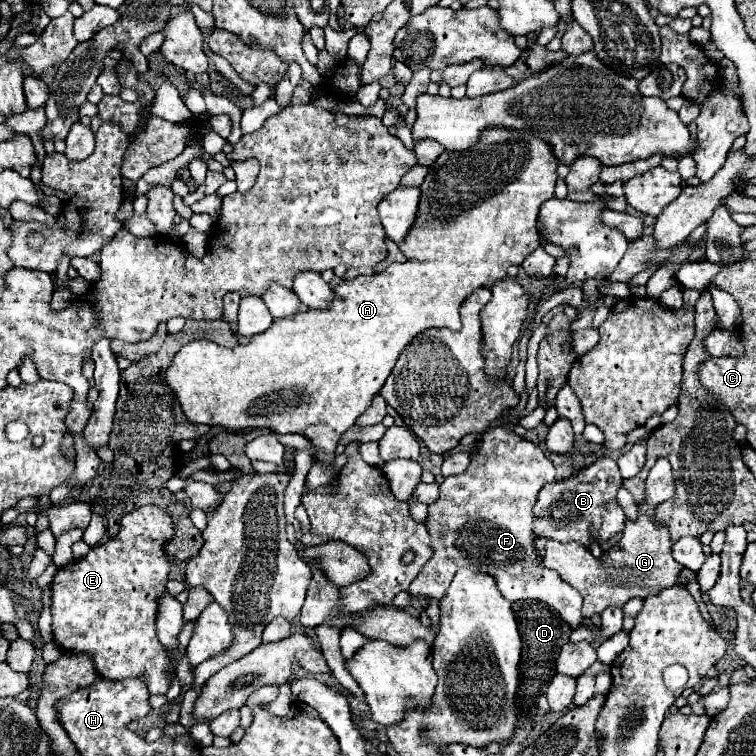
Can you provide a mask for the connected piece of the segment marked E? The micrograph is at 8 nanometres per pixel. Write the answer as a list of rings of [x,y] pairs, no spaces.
[[[141,506],[123,516],[121,530],[115,538],[105,544],[93,546],[87,556],[69,562],[59,568],[51,582],[51,628],[53,640],[69,654],[89,654],[93,658],[95,670],[105,680],[125,680],[131,676],[145,676],[149,694],[165,694],[171,684],[171,664],[157,640],[155,620],[157,620],[157,600],[167,592],[167,576],[171,570],[165,544],[175,536],[175,522],[159,506]]]

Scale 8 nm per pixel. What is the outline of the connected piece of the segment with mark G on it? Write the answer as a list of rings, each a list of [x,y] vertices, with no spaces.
[[[659,458],[649,472],[647,478],[647,500],[637,506],[639,518],[637,522],[627,520],[623,536],[619,544],[605,552],[601,560],[597,560],[587,548],[577,542],[561,544],[557,540],[549,540],[541,554],[545,568],[557,570],[559,576],[571,584],[583,596],[583,616],[591,618],[593,614],[601,614],[607,606],[623,606],[631,598],[647,598],[651,594],[659,594],[663,588],[675,584],[679,572],[683,570],[671,556],[671,540],[665,528],[657,528],[653,522],[653,510],[657,504],[673,498],[675,482],[671,474],[669,460]]]

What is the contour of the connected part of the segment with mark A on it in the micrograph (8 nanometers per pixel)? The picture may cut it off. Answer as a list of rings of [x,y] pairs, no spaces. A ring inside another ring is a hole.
[[[489,128],[485,134],[481,134],[481,140],[473,146],[467,148],[465,152],[445,152],[439,156],[439,160],[435,162],[437,166],[429,168],[425,182],[421,184],[421,202],[419,202],[419,214],[415,218],[415,224],[411,228],[411,232],[407,234],[407,238],[403,240],[403,244],[399,244],[401,252],[407,256],[407,260],[403,264],[393,262],[387,266],[385,272],[381,274],[373,274],[373,276],[357,276],[353,280],[345,280],[335,288],[335,300],[331,310],[307,310],[303,314],[297,314],[293,318],[283,318],[283,320],[275,320],[271,324],[271,328],[267,328],[265,332],[253,336],[253,340],[249,344],[237,344],[235,348],[225,348],[219,346],[215,342],[209,340],[193,340],[187,346],[183,346],[179,350],[179,354],[175,356],[171,368],[167,370],[167,384],[171,386],[171,390],[177,394],[177,400],[181,402],[181,408],[185,412],[185,416],[193,422],[193,424],[207,424],[207,426],[223,426],[225,430],[231,432],[241,432],[241,430],[255,430],[255,428],[271,428],[275,434],[301,434],[305,436],[315,448],[317,448],[317,462],[331,466],[335,460],[335,448],[339,444],[339,438],[343,436],[343,432],[347,428],[351,428],[355,424],[355,420],[369,408],[371,400],[375,394],[379,394],[381,386],[385,384],[387,376],[391,374],[401,350],[423,330],[427,328],[451,328],[451,330],[459,330],[461,328],[461,318],[459,318],[459,306],[463,304],[463,300],[477,288],[491,288],[497,280],[503,280],[507,276],[507,268],[511,264],[521,266],[523,260],[541,246],[541,236],[537,230],[537,214],[543,202],[547,202],[549,198],[553,198],[555,192],[555,182],[557,182],[557,158],[553,156],[549,144],[545,144],[545,140],[541,140],[539,136],[533,136],[533,132],[517,132],[517,130],[509,130],[509,128]]]

